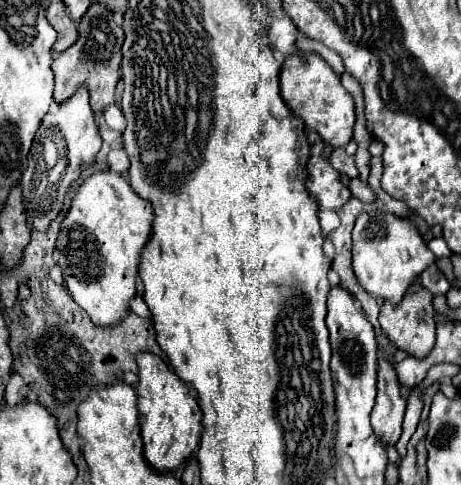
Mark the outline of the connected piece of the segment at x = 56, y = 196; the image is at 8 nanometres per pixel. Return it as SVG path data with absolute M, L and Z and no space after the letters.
M79 88L79 92L75 92L75 96L67 100L67 104L51 104L51 112L45 116L45 122L35 134L31 152L27 156L29 166L21 178L27 220L33 228L37 228L39 232L45 232L49 228L49 224L63 210L65 194L71 190L73 182L79 180L81 172L95 162L99 148L101 136L85 88Z

